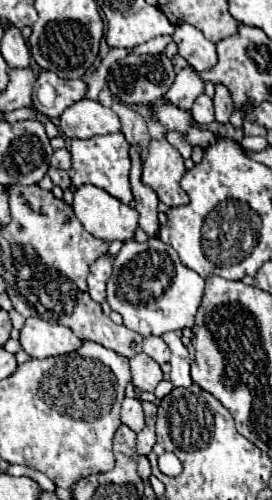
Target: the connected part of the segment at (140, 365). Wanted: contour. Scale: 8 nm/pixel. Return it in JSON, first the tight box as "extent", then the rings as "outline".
{"extent":[131,353,163,391],"outline":[[[139,353],[131,359],[131,379],[139,391],[155,391],[157,383],[163,379],[163,371],[157,361]]]}

